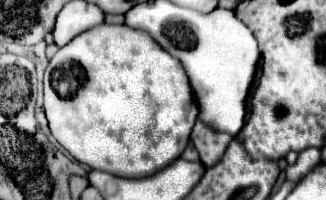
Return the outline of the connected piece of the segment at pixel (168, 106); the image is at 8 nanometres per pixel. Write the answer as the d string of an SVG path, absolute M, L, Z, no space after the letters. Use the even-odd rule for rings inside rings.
M99 24L79 36L51 58L45 70L45 116L53 138L81 164L123 178L143 178L177 160L197 120L197 104L187 76L169 52L147 32L125 24Z

